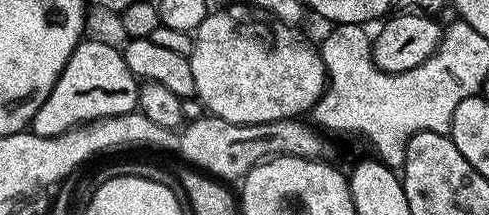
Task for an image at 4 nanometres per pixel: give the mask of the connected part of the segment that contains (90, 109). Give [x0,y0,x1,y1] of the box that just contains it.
[31,38,139,137]

